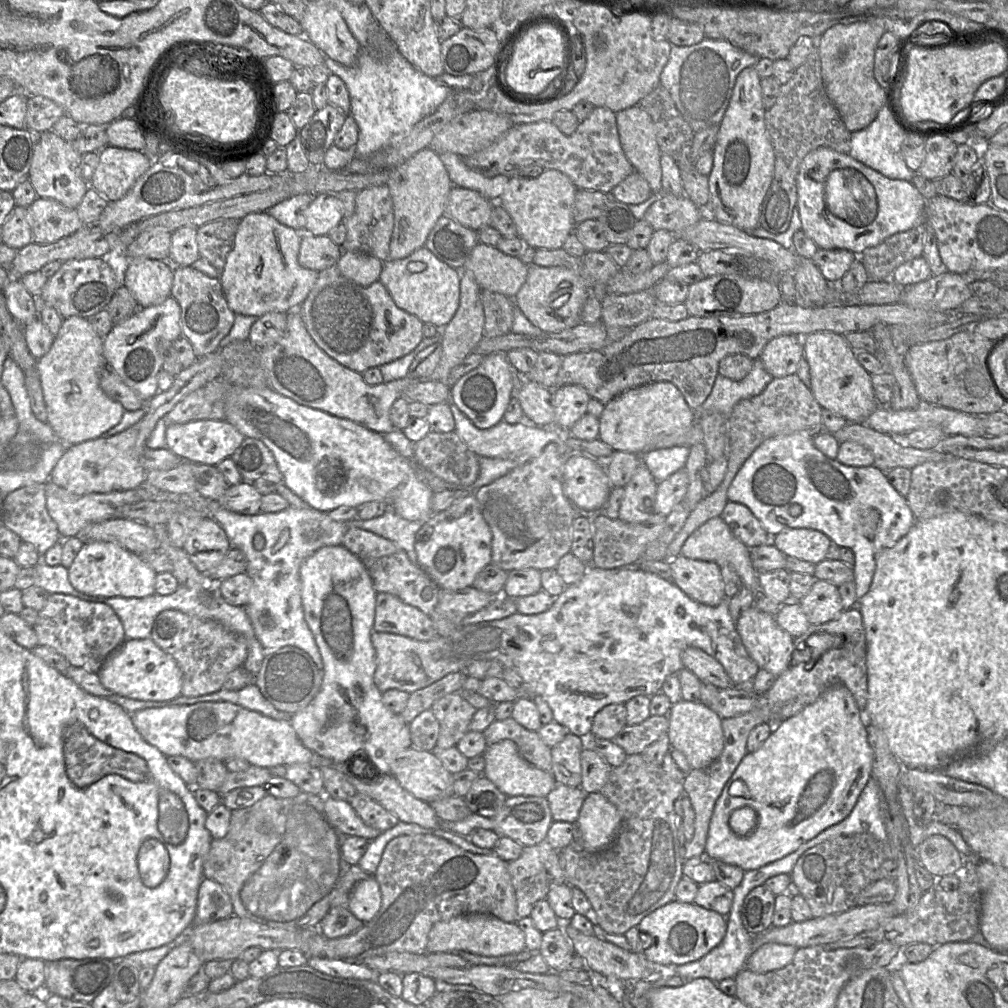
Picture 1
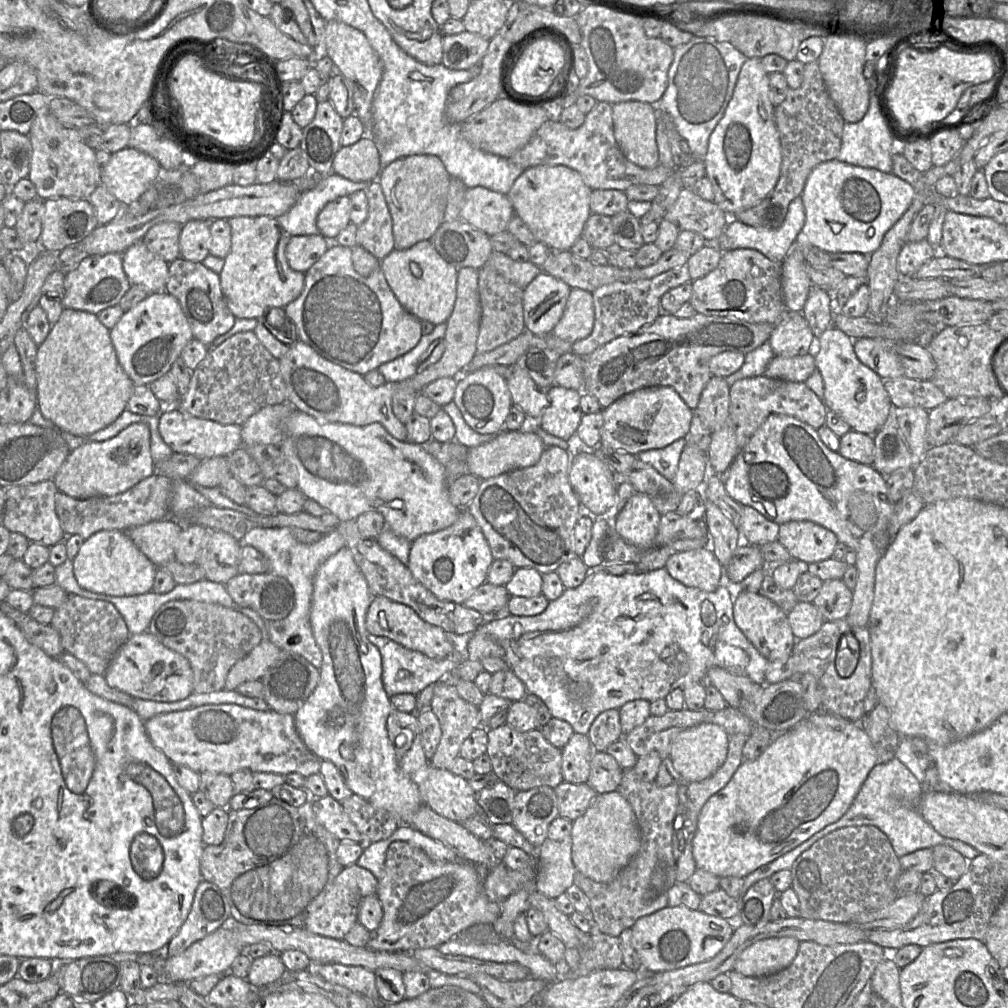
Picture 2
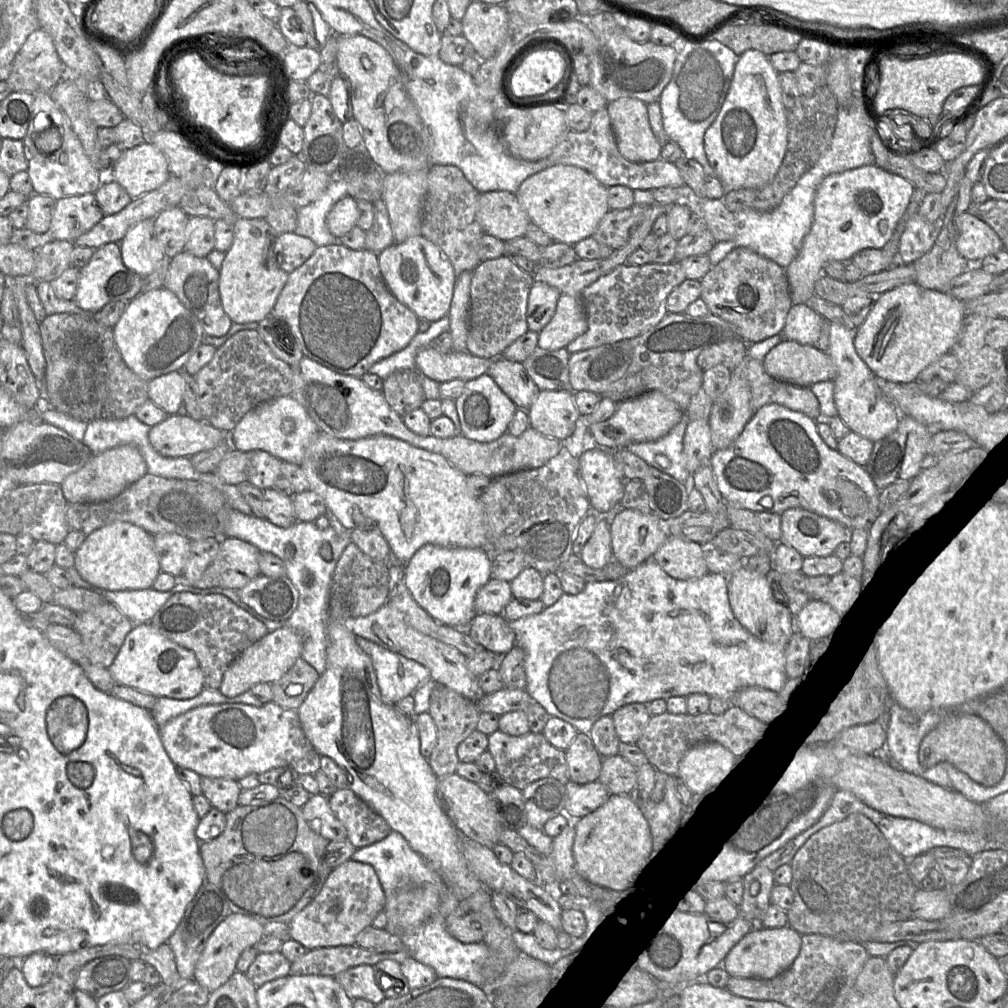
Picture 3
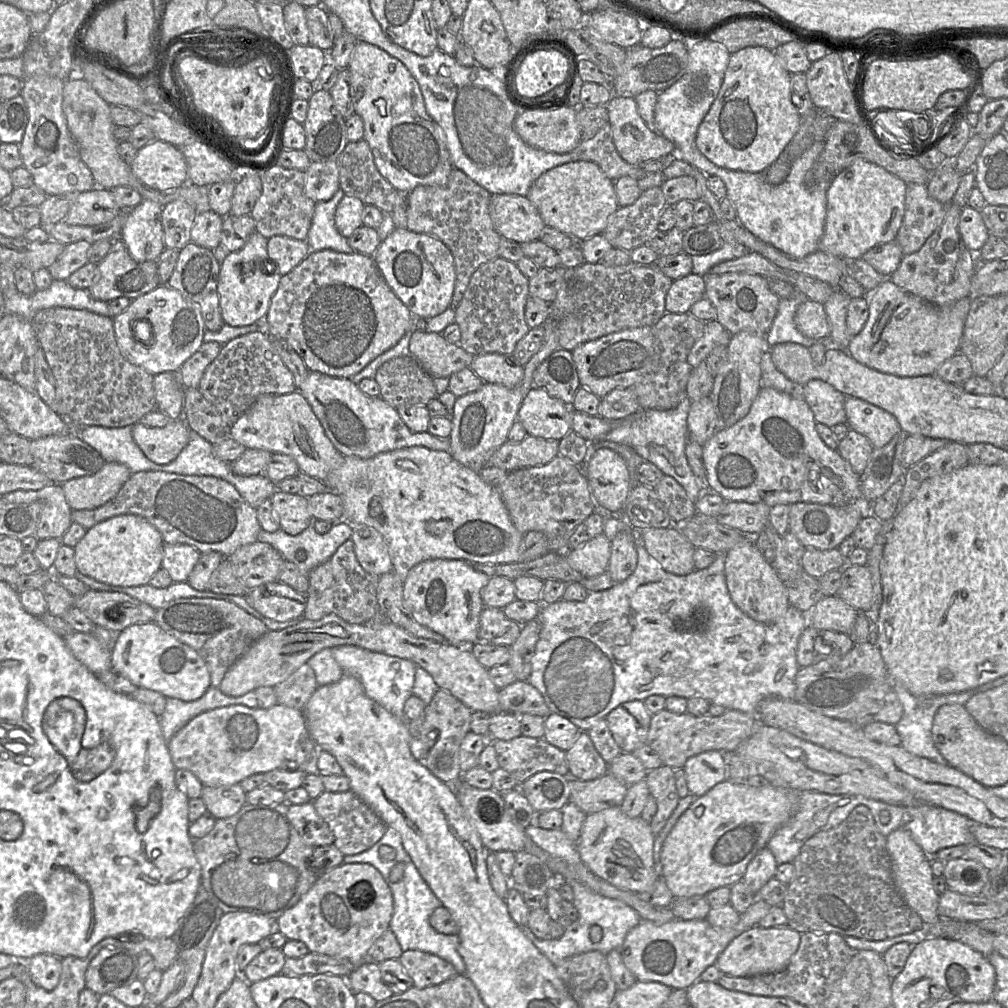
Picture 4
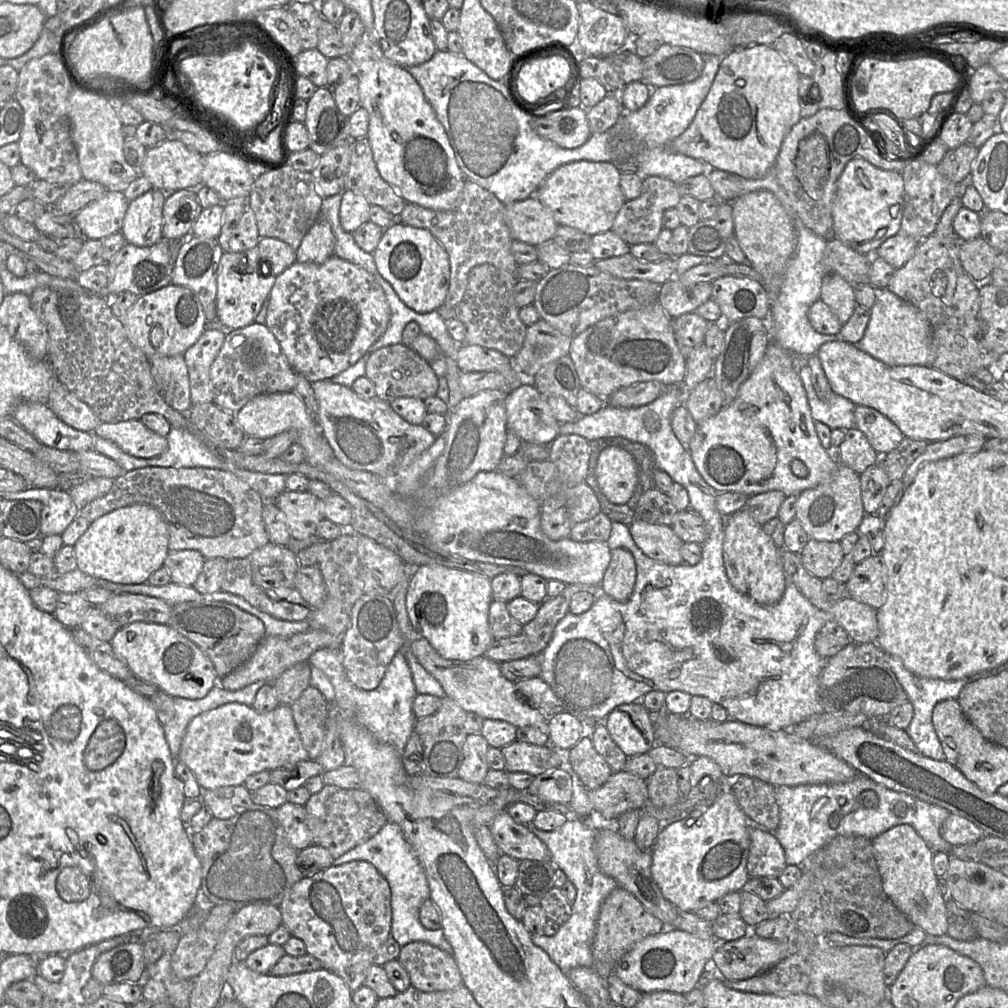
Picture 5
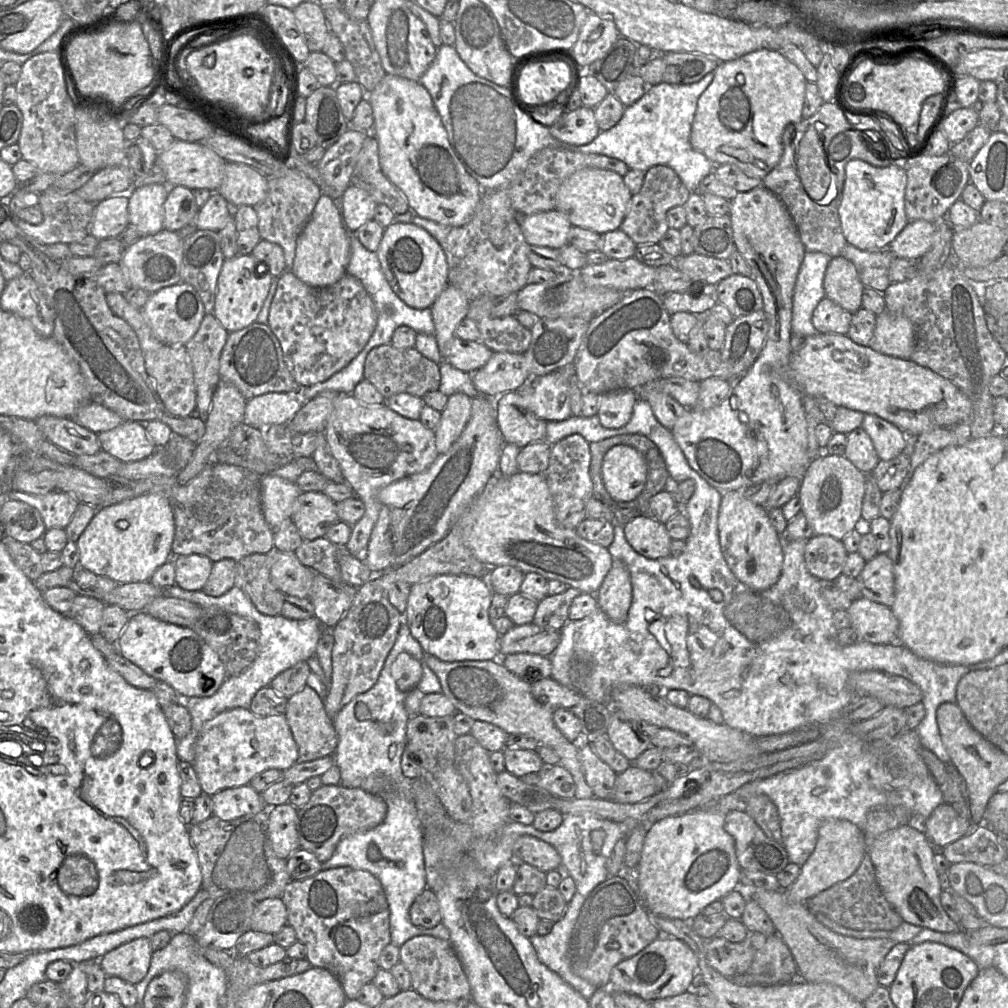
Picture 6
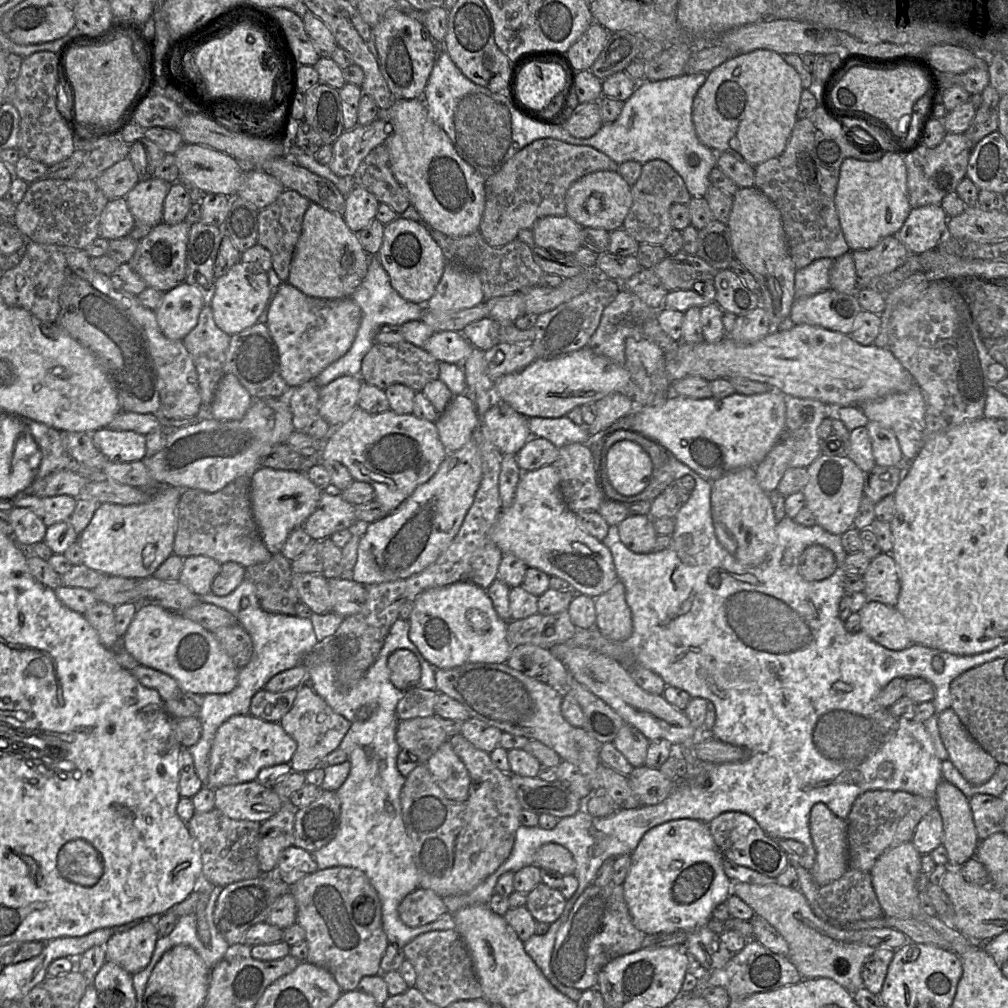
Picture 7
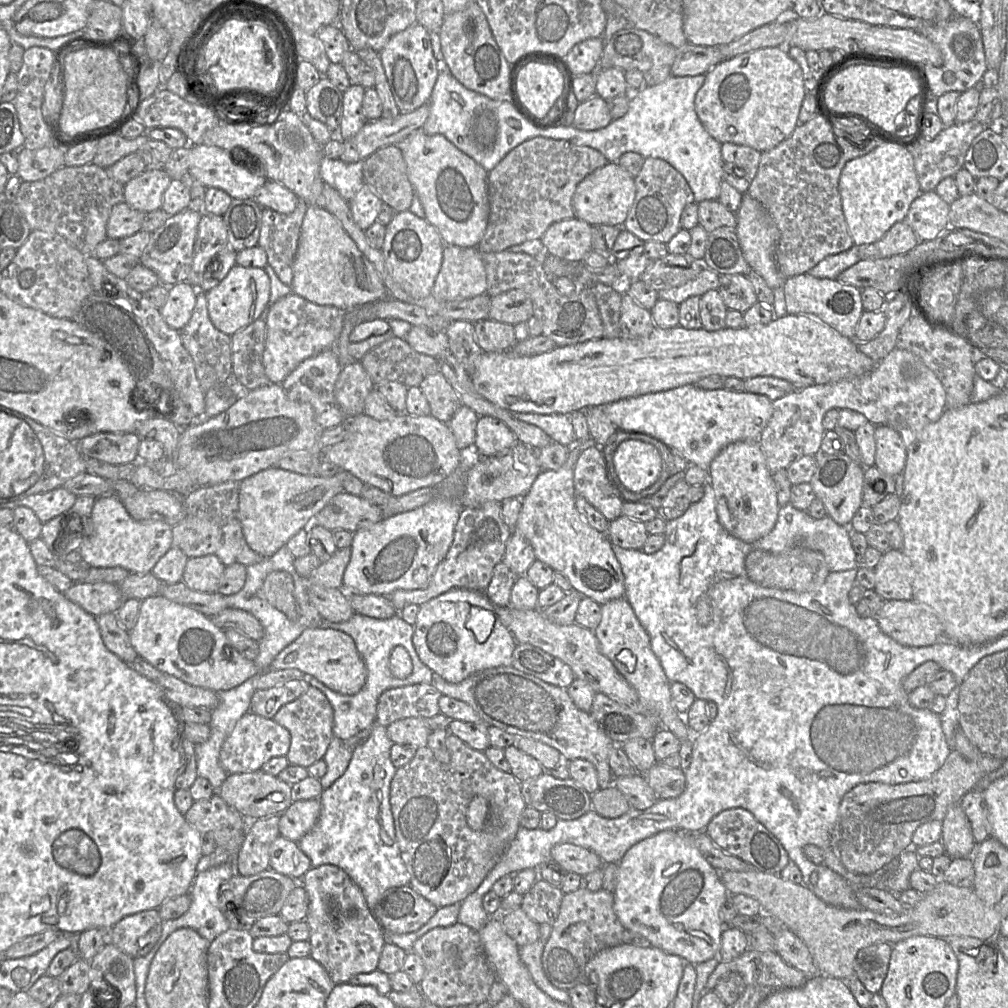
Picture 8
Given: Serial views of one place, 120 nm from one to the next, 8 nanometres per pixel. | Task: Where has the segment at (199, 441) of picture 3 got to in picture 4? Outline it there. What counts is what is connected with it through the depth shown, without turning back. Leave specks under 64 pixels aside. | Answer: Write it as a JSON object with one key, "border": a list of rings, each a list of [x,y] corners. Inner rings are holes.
{"border":[[[181,419],[171,420],[164,427],[133,425],[132,436],[148,459],[156,464],[172,462],[189,441],[189,427]]]}

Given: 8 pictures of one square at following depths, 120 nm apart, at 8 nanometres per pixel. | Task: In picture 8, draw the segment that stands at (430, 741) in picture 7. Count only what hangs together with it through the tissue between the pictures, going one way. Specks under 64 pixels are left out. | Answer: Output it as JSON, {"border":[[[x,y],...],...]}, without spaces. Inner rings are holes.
{"border":[[[409,717],[397,720],[386,727],[387,736],[393,744],[400,744],[414,749],[427,746],[428,736],[432,732],[426,719]]]}

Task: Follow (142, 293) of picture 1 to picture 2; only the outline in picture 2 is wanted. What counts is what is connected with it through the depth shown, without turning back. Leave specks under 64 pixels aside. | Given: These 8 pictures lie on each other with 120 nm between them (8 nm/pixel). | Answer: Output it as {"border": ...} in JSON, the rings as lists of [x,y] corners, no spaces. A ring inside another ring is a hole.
{"border":[[[139,240],[122,253],[123,269],[130,285],[143,286],[149,293],[165,289],[169,263]]]}

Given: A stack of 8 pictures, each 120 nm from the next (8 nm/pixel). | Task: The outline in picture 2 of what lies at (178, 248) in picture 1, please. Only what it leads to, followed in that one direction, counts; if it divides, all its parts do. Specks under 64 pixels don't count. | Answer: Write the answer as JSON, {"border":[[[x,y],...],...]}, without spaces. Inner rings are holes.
{"border":[[[191,220],[181,226],[180,256],[193,262],[202,262],[209,254],[209,220]]]}

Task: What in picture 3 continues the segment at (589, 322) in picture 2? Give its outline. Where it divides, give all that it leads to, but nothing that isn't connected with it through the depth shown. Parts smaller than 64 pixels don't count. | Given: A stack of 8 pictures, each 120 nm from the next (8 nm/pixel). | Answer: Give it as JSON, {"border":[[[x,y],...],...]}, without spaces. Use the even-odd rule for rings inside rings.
{"border":[[[561,294],[550,322],[539,333],[538,347],[545,350],[565,348],[588,329],[581,295]]]}

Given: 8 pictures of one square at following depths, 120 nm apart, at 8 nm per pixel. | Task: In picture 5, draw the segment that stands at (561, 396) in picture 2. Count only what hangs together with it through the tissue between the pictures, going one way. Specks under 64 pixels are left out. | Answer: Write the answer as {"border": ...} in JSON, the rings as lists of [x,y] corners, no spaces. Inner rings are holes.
{"border":[[[532,382],[509,392],[505,408],[507,431],[513,431],[523,443],[549,446],[559,436],[560,423]]]}

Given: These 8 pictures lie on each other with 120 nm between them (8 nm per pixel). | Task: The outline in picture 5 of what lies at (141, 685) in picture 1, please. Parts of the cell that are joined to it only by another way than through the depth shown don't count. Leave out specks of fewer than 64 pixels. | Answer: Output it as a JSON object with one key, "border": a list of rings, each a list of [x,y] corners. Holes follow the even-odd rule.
{"border":[[[133,622],[118,629],[111,646],[115,655],[135,676],[154,684],[171,697],[200,699],[218,683],[214,665],[208,656],[168,624]]]}

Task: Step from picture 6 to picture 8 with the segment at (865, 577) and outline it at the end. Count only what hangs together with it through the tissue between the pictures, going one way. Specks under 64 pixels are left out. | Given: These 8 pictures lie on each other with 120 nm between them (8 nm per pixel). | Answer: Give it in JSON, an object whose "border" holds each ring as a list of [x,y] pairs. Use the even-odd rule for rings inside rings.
{"border":[[[892,548],[874,568],[874,591],[885,600],[913,600],[914,568],[910,559]]]}

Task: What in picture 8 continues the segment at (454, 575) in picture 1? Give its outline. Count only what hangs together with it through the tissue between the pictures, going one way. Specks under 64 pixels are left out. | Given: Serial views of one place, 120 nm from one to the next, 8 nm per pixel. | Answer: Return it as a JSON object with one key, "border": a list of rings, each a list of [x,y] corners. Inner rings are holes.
{"border":[[[456,588],[444,594],[441,594],[436,598],[431,599],[430,601],[420,606],[416,624],[414,625],[413,644],[420,660],[435,674],[439,675],[449,683],[459,683],[477,671],[500,666],[511,666],[513,659],[513,651],[516,647],[517,642],[512,633],[510,632],[510,630],[501,621],[497,613],[497,608],[485,596],[484,592]]]}

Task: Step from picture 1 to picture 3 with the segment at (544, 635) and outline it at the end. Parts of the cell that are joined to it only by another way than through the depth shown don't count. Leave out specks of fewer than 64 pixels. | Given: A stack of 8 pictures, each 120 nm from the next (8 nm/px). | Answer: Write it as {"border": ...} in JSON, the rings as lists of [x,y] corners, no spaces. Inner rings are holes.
{"border":[[[649,559],[638,565],[621,579],[588,582],[579,594],[564,594],[556,603],[546,607],[542,612],[508,621],[515,633],[515,645],[520,646],[526,654],[526,691],[550,716],[556,716],[572,724],[578,732],[589,734],[593,724],[601,717],[612,715],[620,707],[634,703],[644,703],[655,699],[668,699],[673,696],[687,697],[693,693],[706,694],[732,701],[740,689],[759,686],[779,692],[787,678],[785,672],[785,653],[783,645],[764,642],[748,632],[734,616],[728,598],[728,577],[722,574],[707,573],[705,576],[691,580],[677,580],[669,576],[654,560]],[[356,637],[356,643],[371,658],[381,698],[385,703],[396,704],[400,699],[413,694],[414,714],[429,711],[430,694],[437,683],[431,679],[430,671],[425,666],[365,638]]]}

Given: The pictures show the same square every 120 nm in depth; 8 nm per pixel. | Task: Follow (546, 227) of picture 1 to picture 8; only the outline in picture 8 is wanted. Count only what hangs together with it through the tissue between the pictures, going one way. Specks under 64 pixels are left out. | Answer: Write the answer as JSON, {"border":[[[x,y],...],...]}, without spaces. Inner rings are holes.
{"border":[[[608,162],[603,167],[587,175],[577,186],[572,207],[576,218],[590,225],[612,225],[623,227],[636,194],[634,177],[632,177],[618,162]]]}

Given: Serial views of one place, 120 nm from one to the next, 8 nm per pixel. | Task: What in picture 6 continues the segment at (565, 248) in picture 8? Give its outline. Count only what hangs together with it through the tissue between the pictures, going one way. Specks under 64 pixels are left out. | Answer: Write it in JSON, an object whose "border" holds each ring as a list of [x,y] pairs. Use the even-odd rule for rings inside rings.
{"border":[[[556,209],[526,215],[520,225],[528,245],[558,250],[569,244],[571,227],[569,219]]]}

